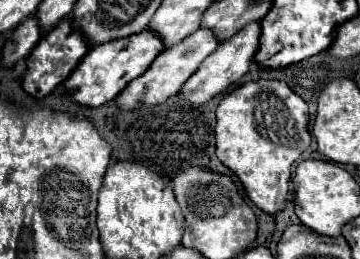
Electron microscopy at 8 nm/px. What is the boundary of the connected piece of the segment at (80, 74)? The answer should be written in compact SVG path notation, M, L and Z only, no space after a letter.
M144 29L142 33L134 37L126 37L126 39L110 41L106 45L92 47L86 53L86 57L82 57L78 67L70 73L70 77L64 81L64 87L76 105L100 107L112 101L132 79L142 75L162 49L164 49L162 41L158 41L158 37L152 35L148 29Z

